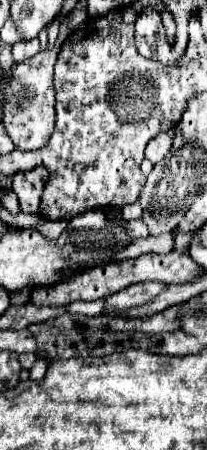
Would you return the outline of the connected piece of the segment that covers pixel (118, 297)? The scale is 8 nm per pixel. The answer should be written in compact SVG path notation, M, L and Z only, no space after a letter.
M144 281L144 283L134 283L130 287L124 287L122 291L110 295L104 299L104 311L126 311L132 307L138 307L142 303L148 303L154 299L160 291L164 291L166 285L158 281Z

